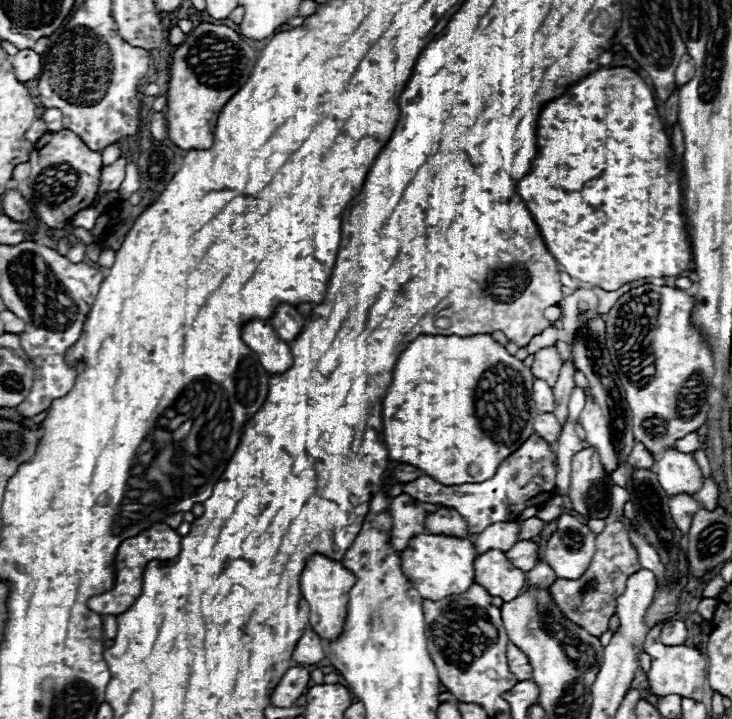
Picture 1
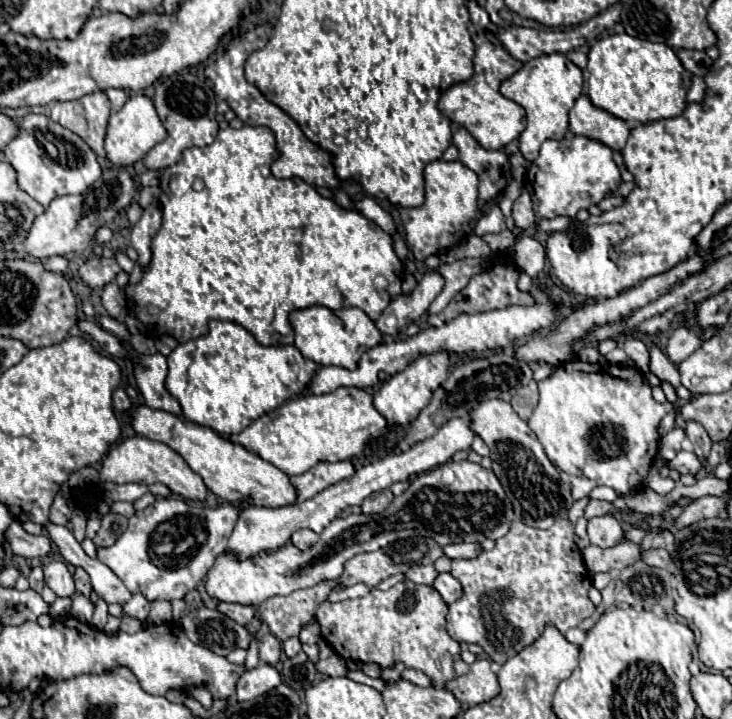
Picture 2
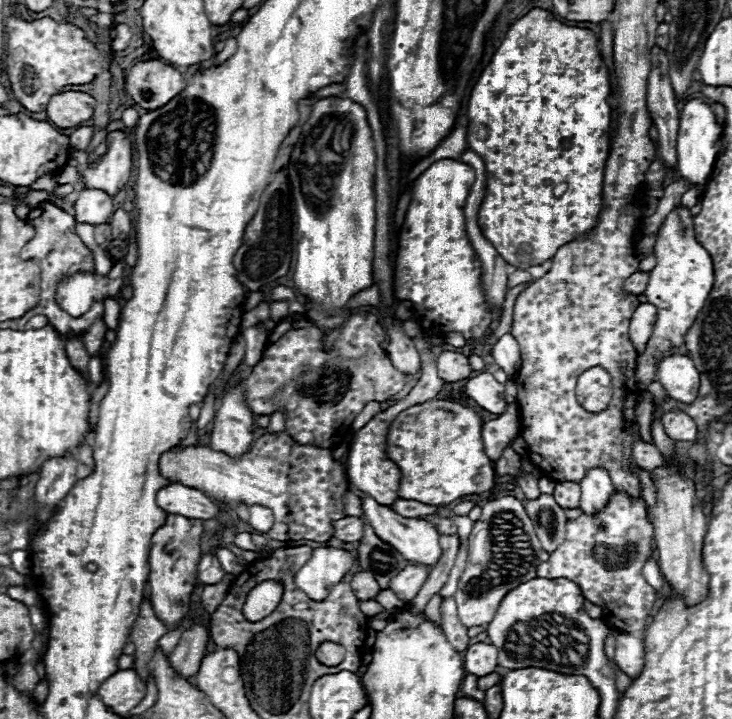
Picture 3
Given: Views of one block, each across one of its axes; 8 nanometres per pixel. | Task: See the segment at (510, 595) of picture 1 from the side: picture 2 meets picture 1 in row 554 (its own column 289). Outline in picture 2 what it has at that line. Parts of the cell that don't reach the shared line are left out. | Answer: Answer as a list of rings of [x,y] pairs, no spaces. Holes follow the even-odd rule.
[[[140,406],[134,410],[132,426],[138,434],[156,442],[164,442],[166,446],[176,450],[188,462],[188,466],[204,478],[208,490],[226,502],[240,500],[244,506],[264,508],[282,508],[296,502],[296,490],[288,474],[272,466],[270,462],[262,460],[260,456],[248,452],[244,446],[220,438],[212,428],[194,424],[186,418],[178,418],[162,410],[152,410],[148,406]]]

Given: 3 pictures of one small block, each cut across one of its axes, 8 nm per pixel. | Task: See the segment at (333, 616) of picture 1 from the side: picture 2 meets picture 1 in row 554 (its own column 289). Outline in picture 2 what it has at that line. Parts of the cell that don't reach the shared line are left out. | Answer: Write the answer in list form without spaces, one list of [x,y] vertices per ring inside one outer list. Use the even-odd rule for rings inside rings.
[[[310,306],[290,312],[288,320],[294,328],[294,346],[304,358],[320,366],[342,366],[352,370],[366,350],[382,342],[382,334],[376,324],[358,308],[330,310],[326,306]]]

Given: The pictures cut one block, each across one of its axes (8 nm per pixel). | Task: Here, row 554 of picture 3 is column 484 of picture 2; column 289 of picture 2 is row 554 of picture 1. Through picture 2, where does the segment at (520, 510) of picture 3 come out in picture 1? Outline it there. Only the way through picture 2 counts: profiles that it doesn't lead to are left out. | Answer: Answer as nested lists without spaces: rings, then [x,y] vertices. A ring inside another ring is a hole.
[[[562,514],[556,522],[556,532],[544,548],[544,562],[556,572],[558,578],[582,576],[596,552],[596,534],[578,516]]]

